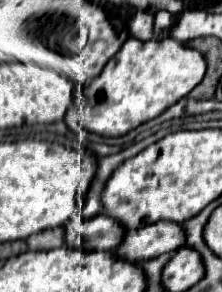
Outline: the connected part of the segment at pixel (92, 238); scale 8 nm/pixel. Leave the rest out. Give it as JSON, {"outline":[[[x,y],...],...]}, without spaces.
{"outline":[[[100,214],[100,216],[94,216],[92,218],[92,228],[88,228],[88,220],[84,220],[84,234],[76,232],[76,230],[70,230],[70,238],[76,240],[76,248],[86,248],[86,250],[114,250],[120,242],[122,242],[122,236],[124,236],[124,228]]]}

